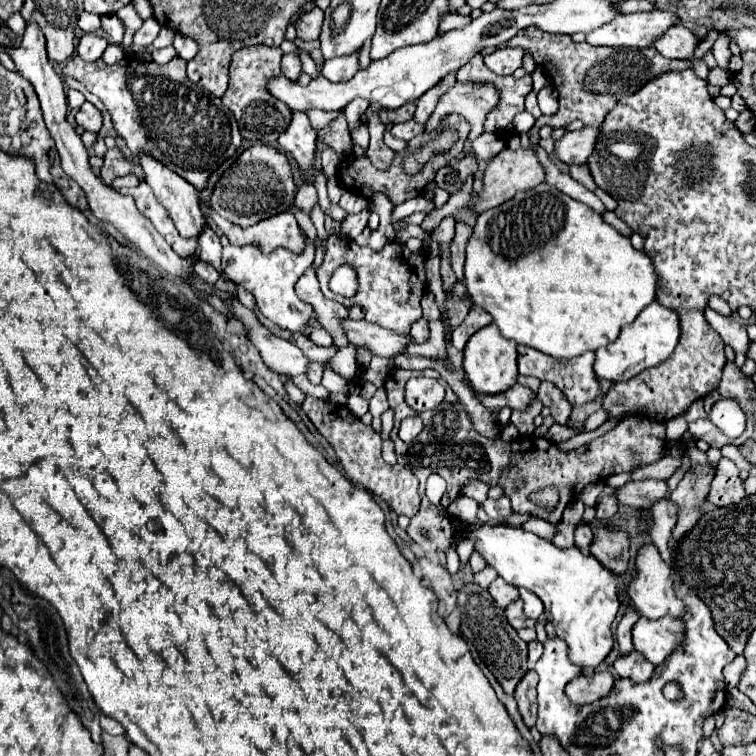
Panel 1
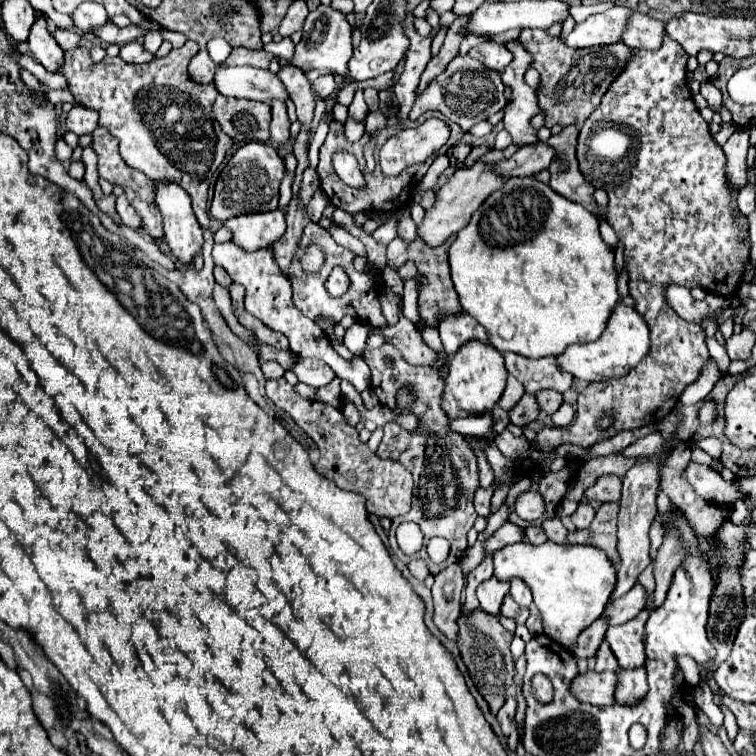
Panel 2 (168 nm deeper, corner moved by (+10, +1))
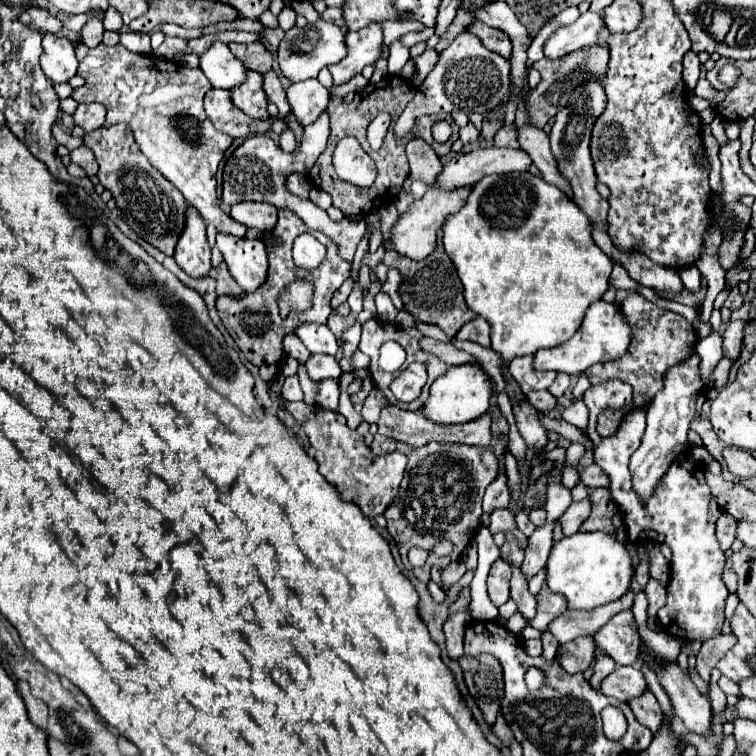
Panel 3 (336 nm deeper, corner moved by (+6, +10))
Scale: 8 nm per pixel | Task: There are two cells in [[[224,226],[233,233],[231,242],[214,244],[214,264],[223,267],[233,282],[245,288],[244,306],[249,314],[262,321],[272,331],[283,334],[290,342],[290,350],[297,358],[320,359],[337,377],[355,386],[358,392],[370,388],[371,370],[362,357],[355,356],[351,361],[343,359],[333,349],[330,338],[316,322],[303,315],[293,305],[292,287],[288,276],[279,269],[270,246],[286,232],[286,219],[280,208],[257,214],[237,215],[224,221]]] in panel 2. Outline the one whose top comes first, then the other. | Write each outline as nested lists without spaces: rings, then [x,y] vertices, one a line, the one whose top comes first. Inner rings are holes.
[[[280,208],[257,214],[237,215],[224,221],[233,233],[232,241],[247,252],[270,248],[286,232],[286,219]]]
[[[231,241],[214,244],[212,252],[214,264],[223,267],[233,282],[241,284],[245,288],[245,310],[254,315],[254,318],[262,321],[272,331],[283,334],[286,340],[290,342],[291,352],[297,358],[320,359],[321,362],[330,367],[330,370],[335,372],[337,377],[352,383],[358,392],[370,388],[371,370],[367,362],[360,356],[355,356],[351,361],[343,359],[331,346],[327,333],[293,305],[289,278],[284,275],[284,271],[279,269],[270,248],[247,252]]]

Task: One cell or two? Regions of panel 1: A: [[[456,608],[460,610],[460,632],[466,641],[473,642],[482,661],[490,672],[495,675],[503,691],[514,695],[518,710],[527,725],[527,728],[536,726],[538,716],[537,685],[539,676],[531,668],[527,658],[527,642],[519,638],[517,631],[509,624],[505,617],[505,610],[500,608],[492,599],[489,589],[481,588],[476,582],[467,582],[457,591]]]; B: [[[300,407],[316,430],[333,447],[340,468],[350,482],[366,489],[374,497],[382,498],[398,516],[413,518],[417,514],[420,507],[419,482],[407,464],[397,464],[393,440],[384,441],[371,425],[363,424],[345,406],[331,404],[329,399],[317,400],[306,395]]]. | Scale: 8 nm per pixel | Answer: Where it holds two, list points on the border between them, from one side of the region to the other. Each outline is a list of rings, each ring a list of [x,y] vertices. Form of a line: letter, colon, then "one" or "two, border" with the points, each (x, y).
A: two, border (530, 667), (516, 684), (513, 690), (514, 694)
B: two, border (383, 440), (381, 444), (382, 458), (389, 464), (396, 464)

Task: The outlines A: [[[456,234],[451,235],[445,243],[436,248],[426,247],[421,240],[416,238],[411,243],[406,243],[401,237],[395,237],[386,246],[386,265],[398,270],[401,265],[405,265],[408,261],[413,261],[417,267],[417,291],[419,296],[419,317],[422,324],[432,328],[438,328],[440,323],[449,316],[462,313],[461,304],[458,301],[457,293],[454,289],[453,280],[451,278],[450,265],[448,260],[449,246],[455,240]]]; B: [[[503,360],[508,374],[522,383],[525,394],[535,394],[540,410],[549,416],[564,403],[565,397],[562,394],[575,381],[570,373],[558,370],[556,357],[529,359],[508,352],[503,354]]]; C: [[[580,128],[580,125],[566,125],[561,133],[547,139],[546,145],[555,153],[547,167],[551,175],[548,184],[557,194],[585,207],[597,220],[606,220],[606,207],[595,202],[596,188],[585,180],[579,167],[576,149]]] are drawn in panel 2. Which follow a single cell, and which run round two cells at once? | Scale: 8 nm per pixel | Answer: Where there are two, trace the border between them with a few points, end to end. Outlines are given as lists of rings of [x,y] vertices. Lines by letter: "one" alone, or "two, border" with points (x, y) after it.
A: one
B: two, border (562, 393), (553, 388), (542, 388), (536, 394)
C: one

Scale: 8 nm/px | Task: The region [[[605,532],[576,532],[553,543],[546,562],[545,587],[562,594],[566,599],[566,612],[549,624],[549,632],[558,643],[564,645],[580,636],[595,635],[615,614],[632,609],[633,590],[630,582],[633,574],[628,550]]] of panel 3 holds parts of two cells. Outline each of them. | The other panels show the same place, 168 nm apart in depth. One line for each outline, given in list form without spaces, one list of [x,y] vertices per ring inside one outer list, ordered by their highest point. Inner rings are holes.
[[[576,532],[566,536],[562,540],[553,543],[548,560],[546,562],[547,581],[545,587],[551,592],[562,594],[566,599],[566,609],[578,612],[588,612],[599,606],[617,601],[627,593],[633,574],[632,562],[628,550],[621,542],[617,542],[605,532]]]
[[[628,589],[627,593],[617,601],[609,602],[588,612],[566,609],[566,612],[554,618],[548,630],[561,645],[580,636],[595,635],[597,630],[607,624],[615,614],[632,609],[635,595],[633,590]]]

